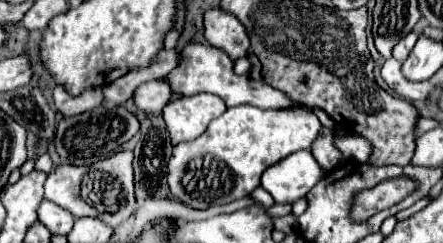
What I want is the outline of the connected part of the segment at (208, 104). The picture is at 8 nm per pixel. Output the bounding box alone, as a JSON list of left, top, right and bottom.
[164,93,226,145]

